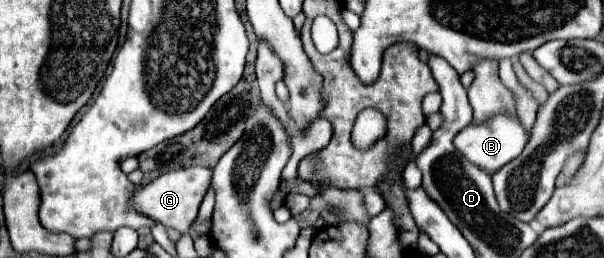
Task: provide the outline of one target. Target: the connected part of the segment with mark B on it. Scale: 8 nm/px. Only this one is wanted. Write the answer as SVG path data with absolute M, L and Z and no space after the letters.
M493 117L493 121L487 121L485 125L467 125L453 139L455 147L463 153L463 157L467 157L467 161L471 161L473 165L477 165L479 169L483 169L491 175L495 171L499 171L503 165L507 165L509 161L513 161L515 157L519 157L523 147L527 145L527 141L529 141L529 137L517 117Z

